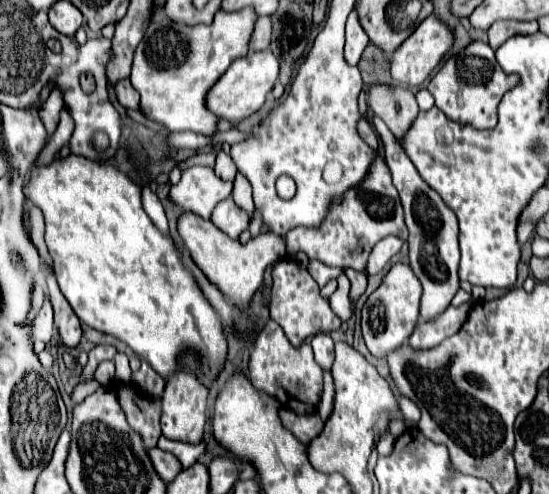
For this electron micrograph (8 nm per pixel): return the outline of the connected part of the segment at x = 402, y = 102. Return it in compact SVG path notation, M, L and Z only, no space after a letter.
M374 84L368 92L368 112L370 116L380 116L394 136L402 136L404 128L414 122L418 114L418 104L414 94L404 86L384 86Z

